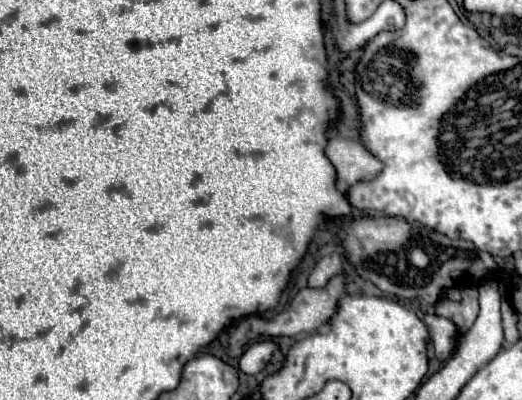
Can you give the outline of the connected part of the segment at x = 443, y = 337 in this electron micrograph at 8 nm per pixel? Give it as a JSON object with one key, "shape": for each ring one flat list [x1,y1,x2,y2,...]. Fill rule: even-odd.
{"shape":[[425,314,423,322,427,324,427,328,431,332,437,360,445,362,453,354,455,342,457,342,457,330,455,330,453,322,447,318,441,318,441,316,431,316,431,314]]}

